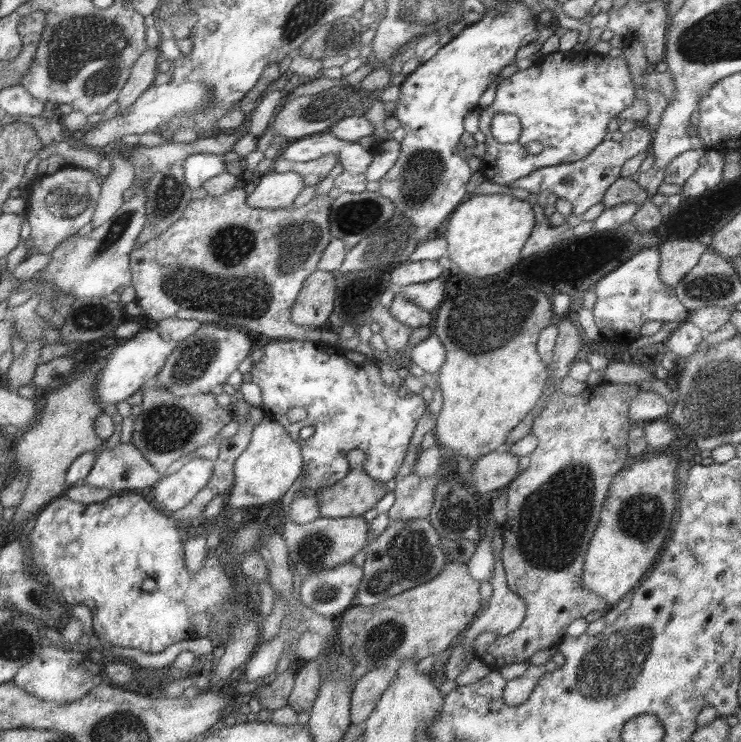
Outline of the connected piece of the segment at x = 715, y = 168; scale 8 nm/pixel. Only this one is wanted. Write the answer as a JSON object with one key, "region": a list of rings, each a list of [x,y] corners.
{"region":[[[706,149],[705,152],[706,164],[699,166],[695,173],[685,180],[679,190],[680,200],[697,196],[721,182],[725,152],[715,149]]]}

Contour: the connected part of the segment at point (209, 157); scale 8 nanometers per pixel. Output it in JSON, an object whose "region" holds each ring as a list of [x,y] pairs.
{"region":[[[190,154],[181,163],[184,180],[191,190],[202,187],[211,177],[224,172],[224,160],[218,154]]]}

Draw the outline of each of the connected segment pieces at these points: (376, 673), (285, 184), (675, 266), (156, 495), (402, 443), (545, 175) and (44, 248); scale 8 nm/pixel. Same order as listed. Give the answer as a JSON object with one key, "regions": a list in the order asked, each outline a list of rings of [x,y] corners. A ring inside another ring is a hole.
{"regions":[[[[389,661],[381,668],[359,674],[350,696],[350,722],[363,724],[369,716],[379,694],[393,682],[398,665]]],[[[267,172],[256,178],[254,190],[245,198],[249,207],[277,209],[289,207],[295,196],[304,188],[299,174],[295,172]]],[[[689,239],[667,240],[659,246],[659,277],[665,286],[674,290],[706,249],[699,241]]],[[[192,457],[179,470],[170,474],[162,476],[150,490],[150,501],[157,502],[161,508],[169,510],[169,512],[176,512],[186,506],[191,499],[207,484],[211,472],[213,472],[214,461]]],[[[277,339],[262,347],[261,359],[251,367],[251,381],[260,388],[261,406],[265,417],[271,417],[283,425],[285,433],[291,440],[298,442],[302,456],[301,489],[311,494],[314,490],[325,488],[341,480],[349,472],[345,454],[353,448],[359,448],[365,455],[363,470],[367,476],[387,482],[397,474],[403,456],[407,452],[409,438],[421,414],[425,412],[427,402],[417,393],[412,393],[403,385],[398,387],[386,385],[372,358],[340,346],[332,346],[325,341]],[[293,406],[302,406],[306,416],[302,420],[290,422],[287,411]],[[303,426],[313,426],[314,432],[307,440],[300,440],[297,432]]],[[[637,123],[633,129],[625,133],[619,142],[609,137],[599,142],[597,146],[585,158],[571,163],[562,163],[556,166],[545,166],[531,172],[528,176],[511,182],[510,189],[520,188],[527,192],[539,194],[543,190],[551,192],[557,198],[564,198],[571,203],[571,212],[580,217],[587,208],[597,204],[603,198],[607,188],[620,178],[620,170],[624,162],[650,148],[650,142],[654,131],[645,125]]],[[[64,166],[51,176],[38,176],[26,185],[28,198],[24,213],[30,226],[28,238],[35,246],[35,253],[47,254],[47,252],[51,252],[59,242],[63,242],[64,237],[74,235],[79,228],[91,220],[99,198],[100,184],[100,178],[95,172],[75,166]]]]}

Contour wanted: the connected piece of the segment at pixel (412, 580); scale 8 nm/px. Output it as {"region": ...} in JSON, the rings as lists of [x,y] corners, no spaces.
{"region":[[[426,519],[391,521],[391,524],[381,532],[379,537],[375,537],[370,544],[365,546],[362,578],[354,603],[368,607],[432,580],[447,564],[439,547],[439,538],[433,526]]]}

